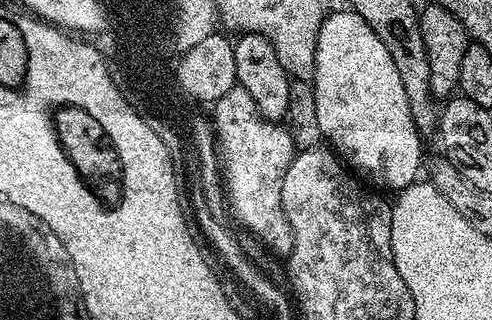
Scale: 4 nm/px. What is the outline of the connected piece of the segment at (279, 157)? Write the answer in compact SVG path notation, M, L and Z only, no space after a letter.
M235 85L214 103L215 145L222 155L222 178L226 183L226 202L236 218L265 246L280 256L292 250L290 220L282 212L282 180L297 153L287 125L265 122L246 88Z

